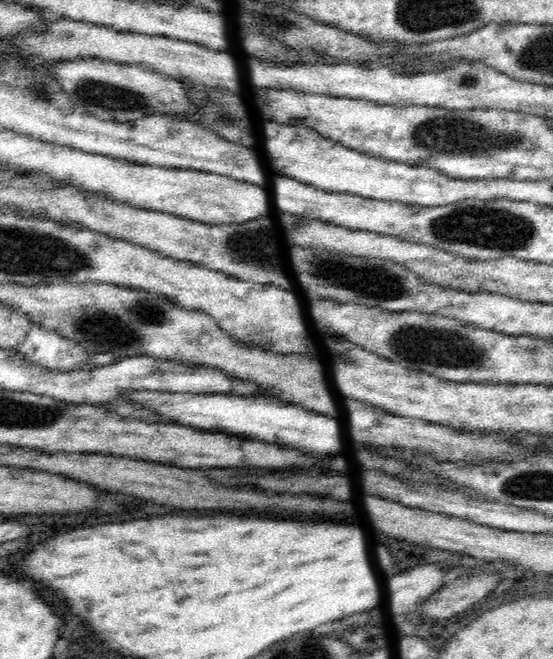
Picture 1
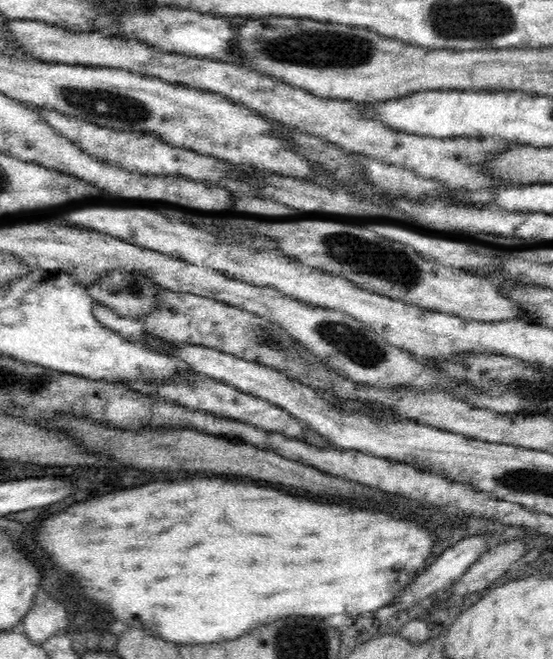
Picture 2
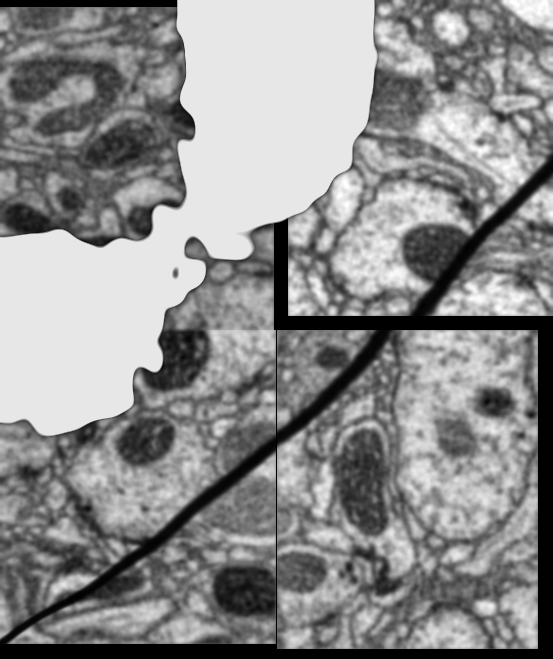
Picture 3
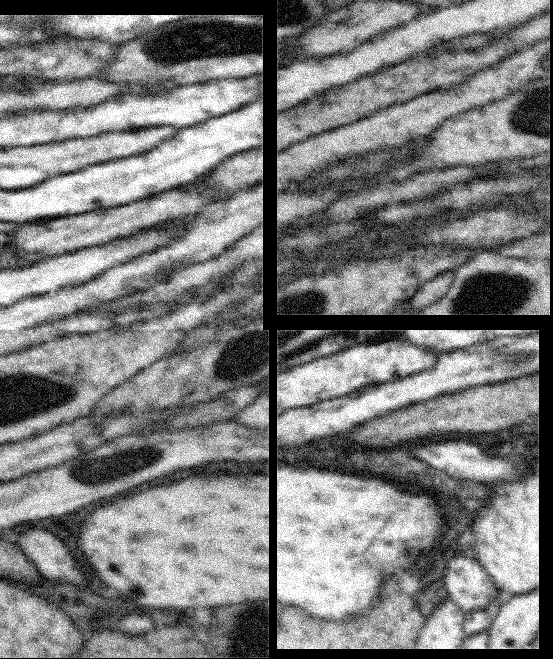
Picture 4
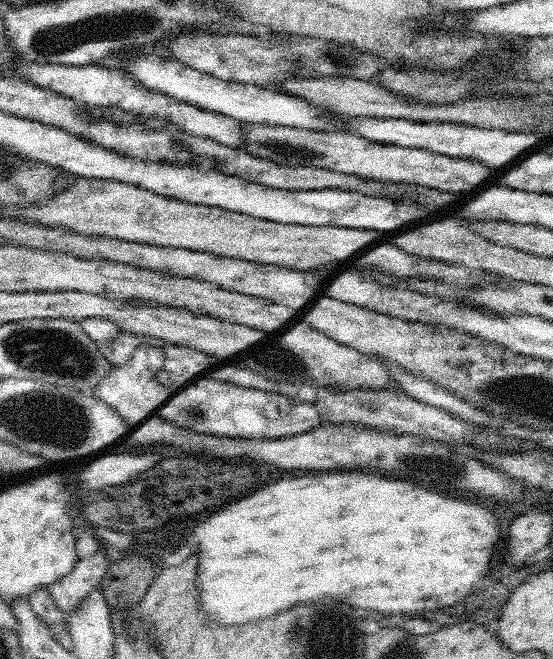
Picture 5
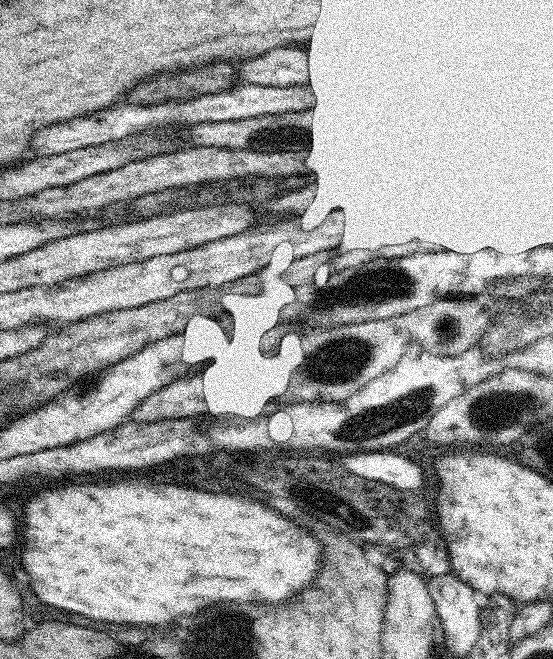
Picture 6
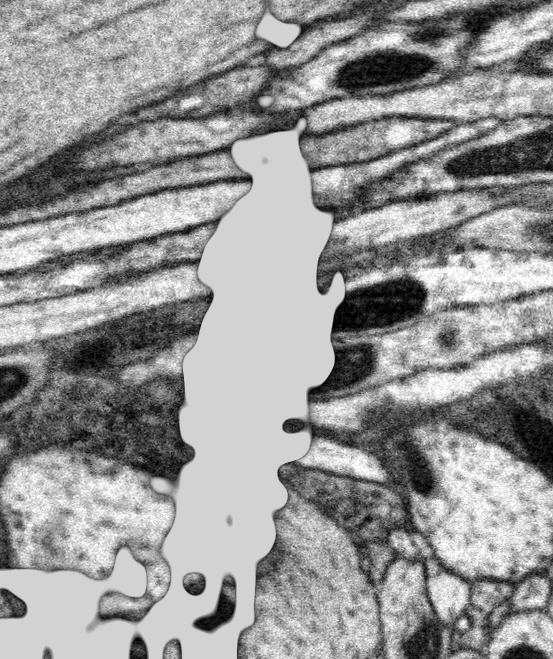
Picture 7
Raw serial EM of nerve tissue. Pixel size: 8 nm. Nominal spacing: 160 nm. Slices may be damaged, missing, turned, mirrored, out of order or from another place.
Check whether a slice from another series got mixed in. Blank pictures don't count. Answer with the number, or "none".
3

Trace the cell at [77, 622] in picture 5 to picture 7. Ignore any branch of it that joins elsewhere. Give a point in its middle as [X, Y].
[449, 596]

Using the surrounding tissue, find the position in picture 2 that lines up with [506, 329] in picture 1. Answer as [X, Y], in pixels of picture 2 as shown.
[515, 329]

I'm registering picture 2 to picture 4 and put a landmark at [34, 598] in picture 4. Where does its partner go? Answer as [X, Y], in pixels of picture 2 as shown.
[499, 582]

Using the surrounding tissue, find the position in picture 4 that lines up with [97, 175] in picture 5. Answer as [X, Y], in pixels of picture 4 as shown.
[446, 116]

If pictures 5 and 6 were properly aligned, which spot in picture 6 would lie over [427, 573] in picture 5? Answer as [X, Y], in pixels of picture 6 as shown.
[119, 589]

